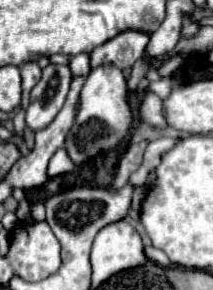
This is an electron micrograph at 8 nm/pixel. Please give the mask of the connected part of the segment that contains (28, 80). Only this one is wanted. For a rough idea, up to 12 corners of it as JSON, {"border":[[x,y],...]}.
{"border":[[27,62],[21,66],[23,102],[27,98],[31,88],[41,78],[41,68],[37,62]]}

